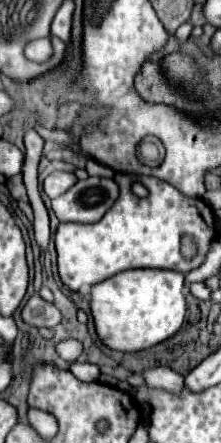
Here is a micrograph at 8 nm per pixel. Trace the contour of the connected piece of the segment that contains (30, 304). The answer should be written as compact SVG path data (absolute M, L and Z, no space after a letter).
M33 295L23 307L23 321L33 327L55 327L61 323L61 319L61 311L39 295Z

